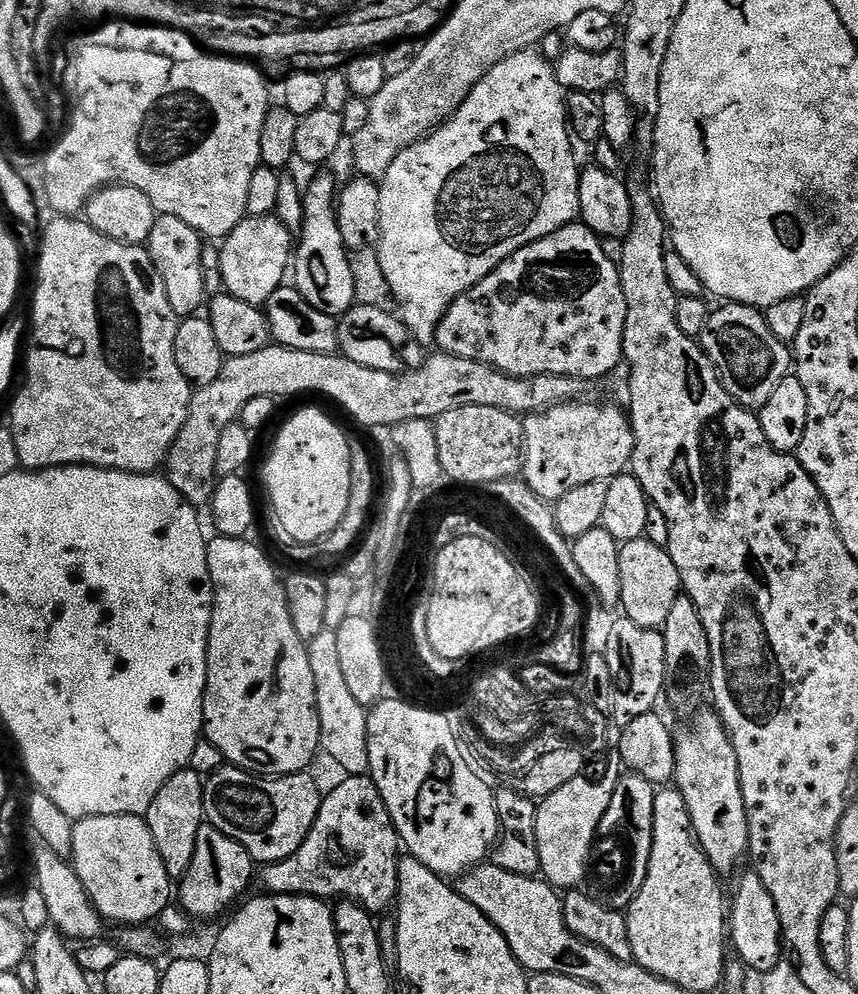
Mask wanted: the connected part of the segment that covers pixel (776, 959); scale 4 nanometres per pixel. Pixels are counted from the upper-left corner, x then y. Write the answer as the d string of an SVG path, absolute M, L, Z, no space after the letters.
M745 871L736 888L736 897L730 900L730 915L726 920L726 928L730 933L730 944L736 947L735 954L745 968L756 974L763 974L778 965L782 959L782 937L778 922L778 909L774 906L774 898L770 898L770 890L762 886L762 878L754 871Z

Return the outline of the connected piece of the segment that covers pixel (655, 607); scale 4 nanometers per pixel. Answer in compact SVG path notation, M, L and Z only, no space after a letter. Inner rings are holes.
M646 539L631 540L621 544L620 557L618 558L618 574L622 578L622 594L620 595L619 607L624 608L623 615L629 620L638 622L638 626L663 629L666 618L670 615L670 609L673 608L677 598L682 595L678 566L674 566L667 548L654 546L654 542Z

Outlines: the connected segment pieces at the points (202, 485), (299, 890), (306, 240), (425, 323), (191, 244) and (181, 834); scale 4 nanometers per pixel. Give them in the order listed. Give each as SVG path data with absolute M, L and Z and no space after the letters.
M269 343L267 348L254 350L254 354L230 356L225 359L222 374L210 382L210 386L193 391L190 410L174 446L168 452L166 461L166 479L182 494L187 504L197 510L204 510L211 505L212 495L217 486L216 463L218 462L218 438L222 438L222 430L226 426L237 423L240 411L246 402L254 402L254 398L274 396L296 396L299 392L321 392L329 396L336 404L341 404L354 419L368 428L391 429L402 422L411 420L435 421L436 417L446 414L446 410L454 410L458 406L494 406L494 410L506 410L511 416L525 417L533 412L543 412L553 404L572 398L577 385L571 379L554 374L541 376L505 376L504 373L488 364L474 362L468 358L458 358L445 352L437 351L436 356L429 355L422 366L400 376L386 374L382 370L370 370L358 366L358 362L350 362L343 354L314 354L293 348L283 348L281 344Z
M349 775L346 782L321 799L318 818L314 818L314 826L310 826L310 834L306 834L302 846L298 846L290 858L269 864L263 869L263 891L274 896L336 896L341 901L360 904L368 913L378 914L387 908L389 911L395 905L401 855L400 835L396 833L376 784L369 775Z
M328 170L317 171L320 173L303 189L304 225L294 248L294 286L314 310L339 318L356 304L354 274L350 274L350 253L342 242L342 230L338 230L336 221L338 183L324 171Z
M536 50L513 52L510 58L498 62L474 86L474 90L462 102L459 110L440 125L436 131L418 141L414 146L402 150L394 162L390 162L390 170L379 181L380 185L380 237L376 239L375 250L378 262L382 262L382 271L386 274L386 282L390 282L390 290L396 299L398 315L404 325L421 342L432 342L436 339L436 327L446 310L463 292L468 292L478 282L482 282L506 258L510 258L518 250L562 230L568 224L577 223L580 214L580 181L581 165L576 165L576 152L572 149L573 137L568 127L568 109L566 107L566 90L558 82L555 67L548 64L536 53Z
M157 215L154 230L150 230L146 247L158 270L158 278L162 278L162 286L166 286L166 298L170 298L170 306L174 306L177 318L197 315L205 307L202 272L205 245L200 233L194 230L194 226L186 226L182 218Z
M190 767L182 769L150 802L150 810L146 817L148 829L154 838L154 846L158 846L158 854L162 854L162 862L166 866L166 874L173 880L183 880L186 870L190 870L190 862L194 862L194 846L198 842L198 830L205 823L204 814L204 782Z

